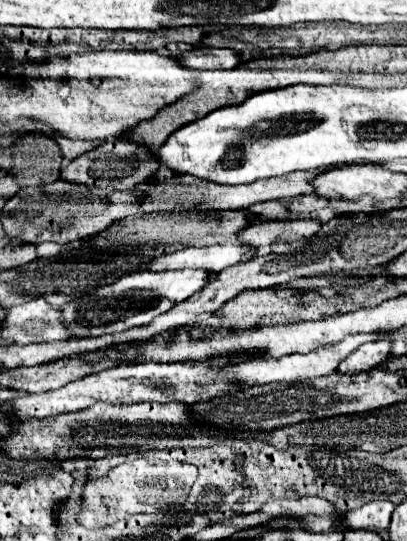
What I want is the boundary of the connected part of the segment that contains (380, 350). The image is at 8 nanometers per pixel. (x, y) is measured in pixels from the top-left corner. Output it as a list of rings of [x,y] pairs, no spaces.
[[[377,341],[377,343],[365,343],[357,351],[353,351],[341,365],[339,373],[341,375],[359,375],[365,371],[375,369],[383,359],[387,359],[389,353],[389,343],[387,341]]]

